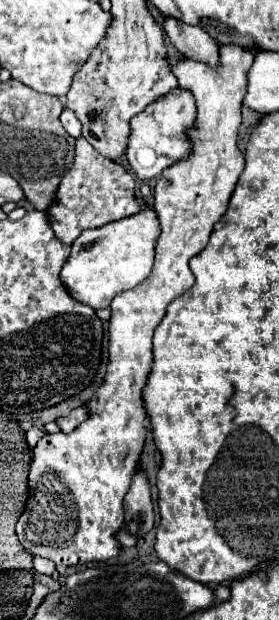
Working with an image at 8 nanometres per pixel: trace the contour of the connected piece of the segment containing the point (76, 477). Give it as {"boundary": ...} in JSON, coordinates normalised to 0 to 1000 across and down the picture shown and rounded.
{"boundary":[[[781,73],[781,82],[781,108],[674,92],[616,105],[616,118],[638,127],[631,140],[681,147],[710,176],[695,202],[667,208],[688,244],[674,256],[645,256],[588,273],[552,302],[552,340],[573,360],[573,382],[552,398],[559,418],[545,440],[495,463],[416,476],[394,492],[401,502],[344,502],[366,518],[394,515],[387,605],[315,656],[272,656],[244,673],[201,679],[222,698],[158,702],[115,724],[108,802],[93,824],[57,844],[57,866],[108,895],[186,902],[201,911],[265,915],[280,908],[351,908],[437,895],[437,879],[416,863],[444,844],[437,805],[459,795],[523,708],[509,631],[552,585],[545,540],[595,508],[602,489],[695,460],[674,421],[738,398],[760,366],[810,344],[860,276],[875,273],[875,250],[846,227],[867,198],[882,118],[918,82],[867,73]]]}

